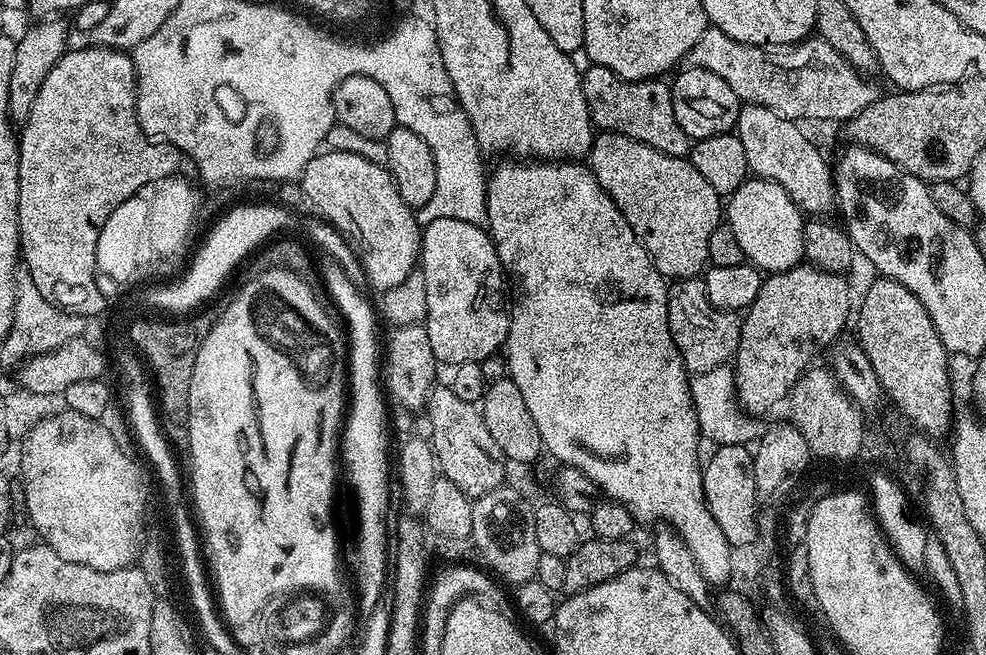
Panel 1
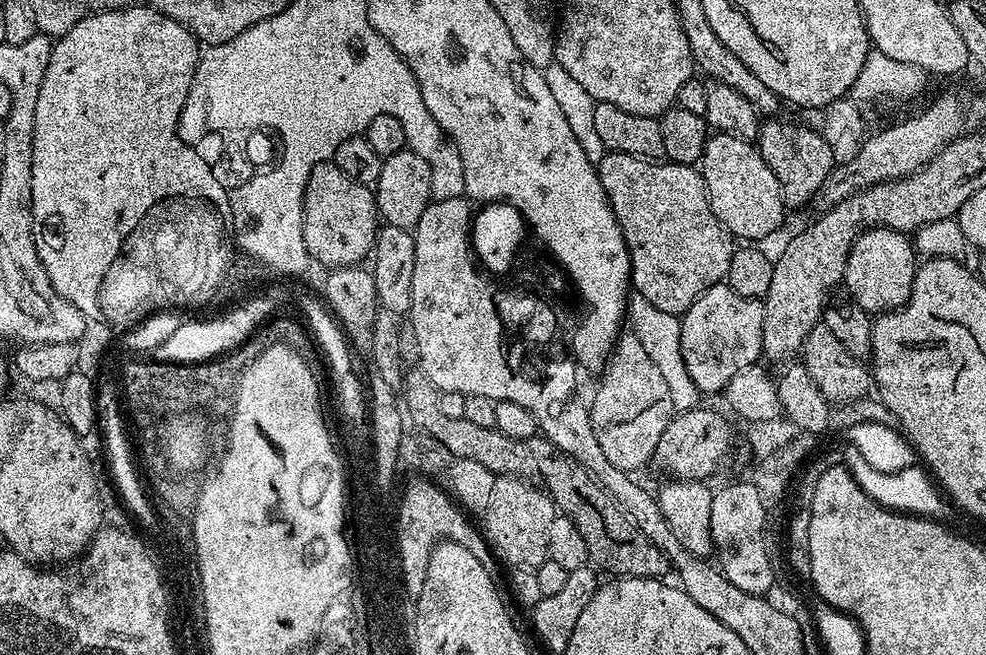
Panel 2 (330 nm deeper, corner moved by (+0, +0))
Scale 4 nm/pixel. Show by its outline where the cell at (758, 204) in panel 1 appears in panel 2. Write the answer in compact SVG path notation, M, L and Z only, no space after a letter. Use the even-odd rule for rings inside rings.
M725 132L709 135L698 165L708 191L708 201L718 222L733 237L744 242L764 242L784 220L786 209L778 186L778 178L762 158L755 143L734 138Z

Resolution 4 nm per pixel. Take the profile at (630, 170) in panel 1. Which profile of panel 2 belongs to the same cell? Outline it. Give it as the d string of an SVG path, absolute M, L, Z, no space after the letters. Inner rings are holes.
M605 151L598 171L600 184L608 195L608 204L614 210L614 218L628 247L632 267L630 284L635 295L646 298L646 302L658 306L658 310L666 310L666 314L680 316L707 288L727 277L734 237L718 222L708 201L704 177L693 165L639 160L630 158L630 154Z

